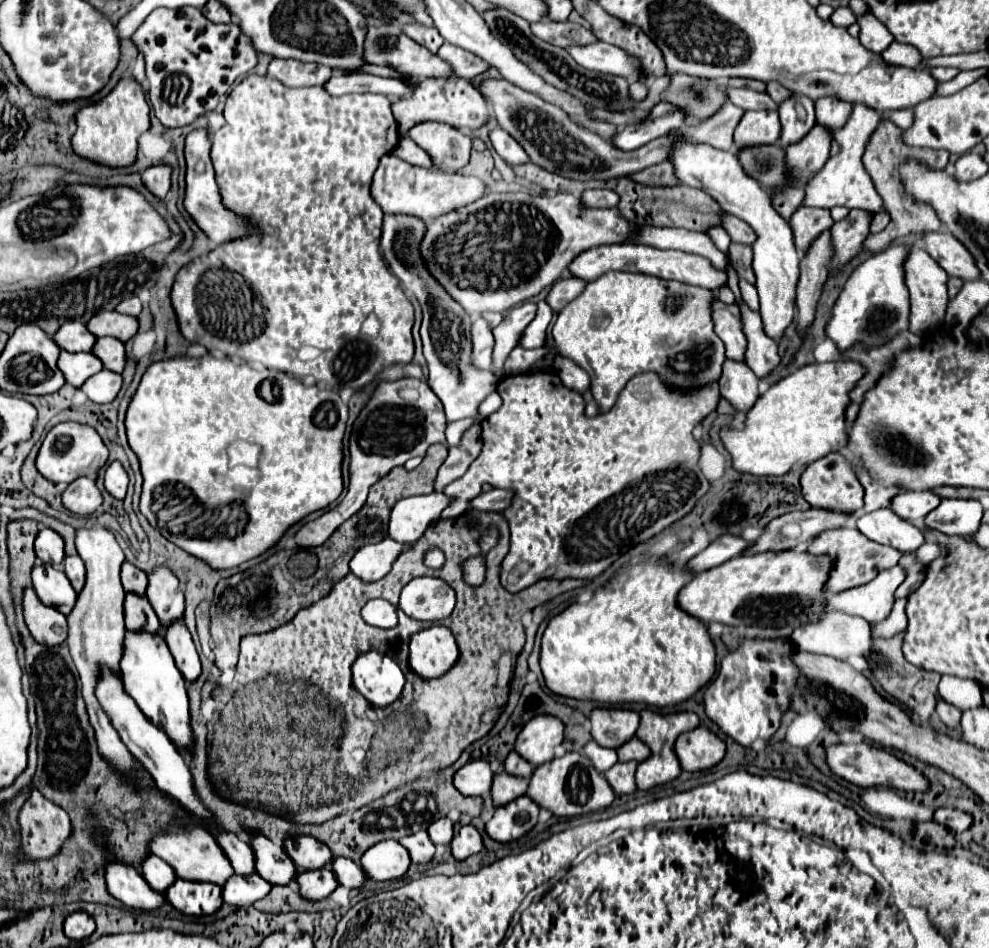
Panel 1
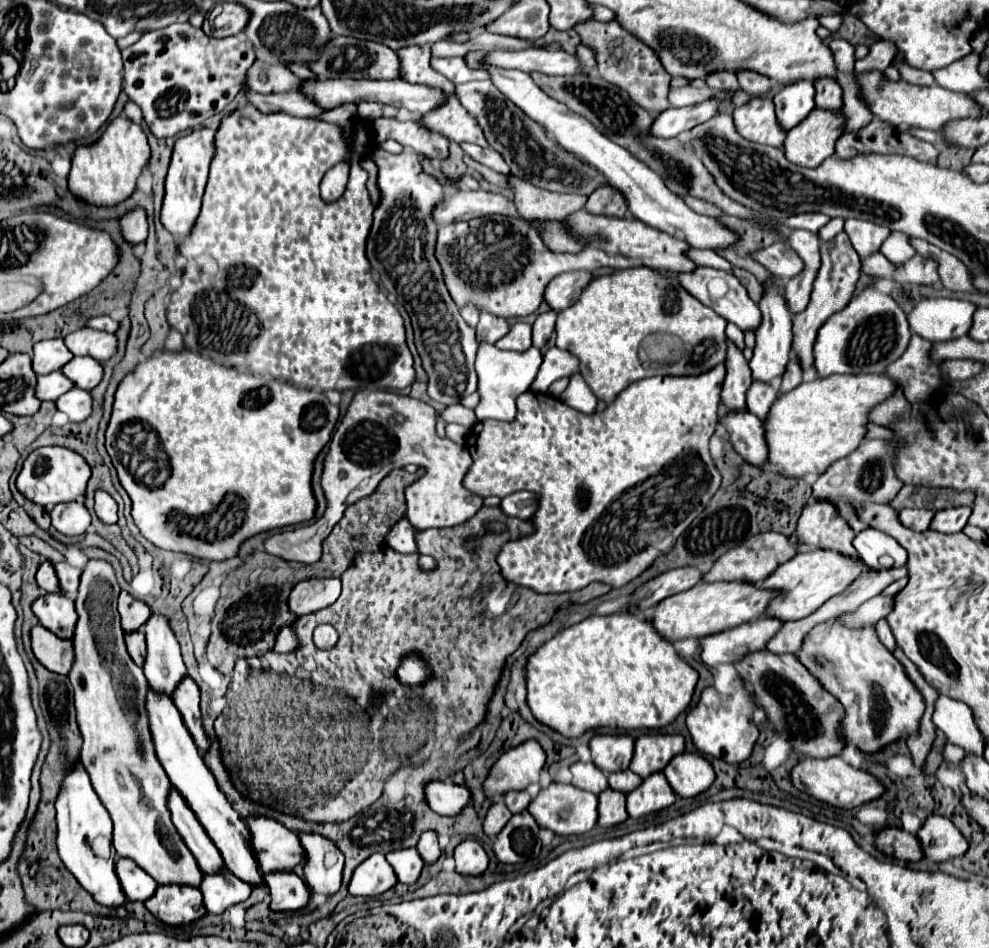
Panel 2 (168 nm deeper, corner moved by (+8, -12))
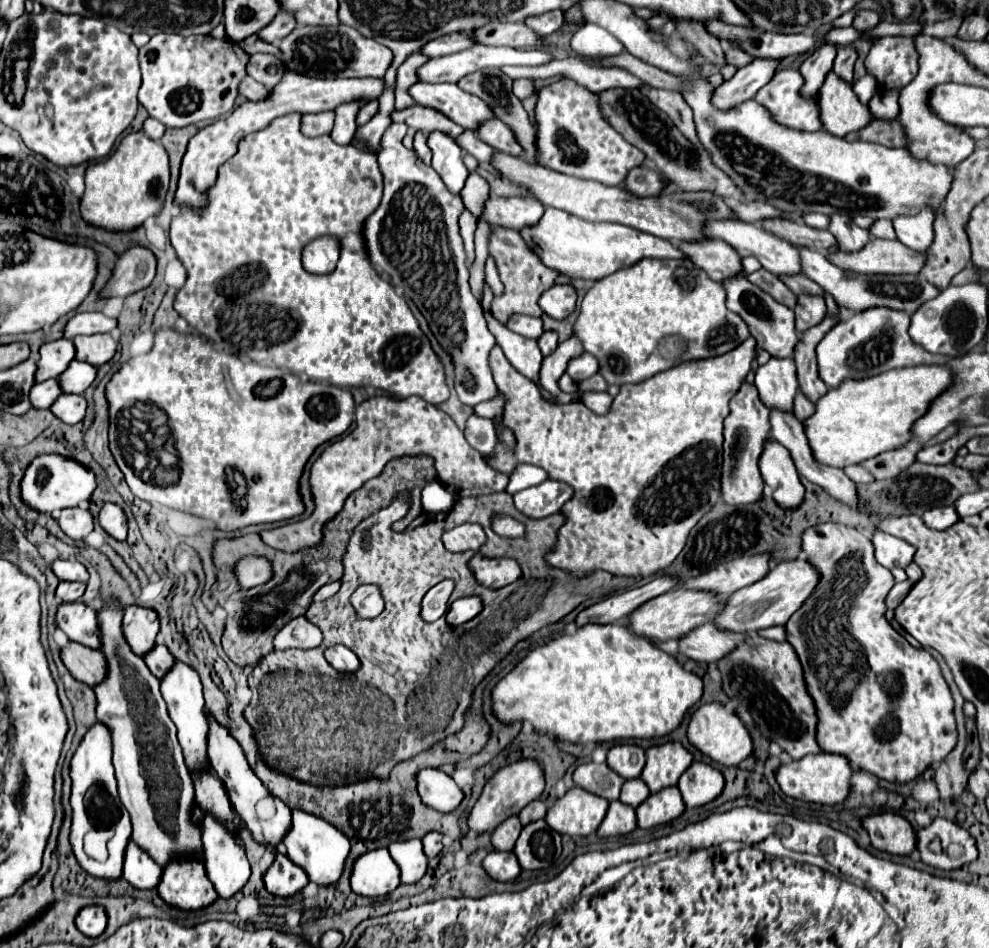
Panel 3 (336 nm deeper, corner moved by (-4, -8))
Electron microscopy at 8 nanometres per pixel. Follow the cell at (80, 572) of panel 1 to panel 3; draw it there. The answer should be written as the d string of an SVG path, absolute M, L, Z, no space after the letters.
M56 559L52 563L52 571L60 581L88 581L88 571L76 559L70 559L70 561Z

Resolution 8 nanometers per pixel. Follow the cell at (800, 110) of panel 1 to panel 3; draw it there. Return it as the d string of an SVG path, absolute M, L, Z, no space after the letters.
M824 43L812 53L812 57L808 57L802 63L800 73L804 75L804 81L806 81L804 89L802 89L804 95L818 95L826 73L832 69L834 57L836 57L836 45Z

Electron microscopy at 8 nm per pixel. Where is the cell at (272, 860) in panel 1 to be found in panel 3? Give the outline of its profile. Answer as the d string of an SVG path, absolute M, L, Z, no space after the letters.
M214 773L192 775L192 779L196 785L196 799L194 799L196 805L200 805L206 813L212 813L220 821L224 821L224 825L228 825L230 831L238 831L238 825L234 823L232 805L228 801L222 781Z

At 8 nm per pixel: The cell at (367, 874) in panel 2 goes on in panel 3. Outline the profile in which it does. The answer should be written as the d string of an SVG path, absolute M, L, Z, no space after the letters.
M376 849L372 853L364 853L352 865L350 887L358 895L380 897L388 895L400 885L400 871L394 865L388 849Z

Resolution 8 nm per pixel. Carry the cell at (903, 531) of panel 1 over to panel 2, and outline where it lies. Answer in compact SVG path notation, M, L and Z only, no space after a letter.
M872 527L856 535L854 549L858 551L860 559L870 567L878 567L878 559L882 555L890 555L894 559L894 567L906 565L906 549L884 531L876 531Z

